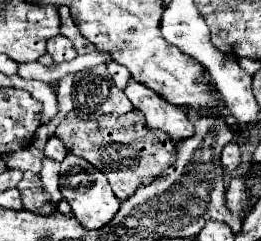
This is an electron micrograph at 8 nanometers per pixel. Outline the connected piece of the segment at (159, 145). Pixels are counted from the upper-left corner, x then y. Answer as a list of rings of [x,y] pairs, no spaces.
[[[71,110],[57,126],[55,134],[63,140],[67,152],[85,158],[107,176],[119,200],[127,200],[141,182],[151,182],[151,178],[163,174],[175,160],[175,146],[169,134],[151,130],[139,110],[125,116],[99,116],[95,120],[83,120]]]

